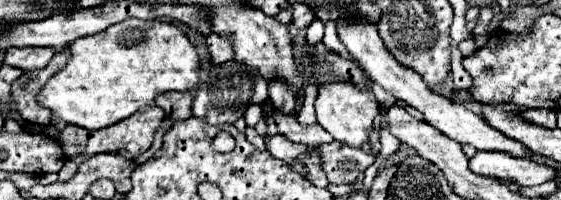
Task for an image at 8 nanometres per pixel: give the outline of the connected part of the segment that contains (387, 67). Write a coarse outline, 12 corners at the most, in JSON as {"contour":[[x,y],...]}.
{"contour":[[338,20],[364,70],[448,138],[530,158],[524,144],[424,86],[368,22]]}

